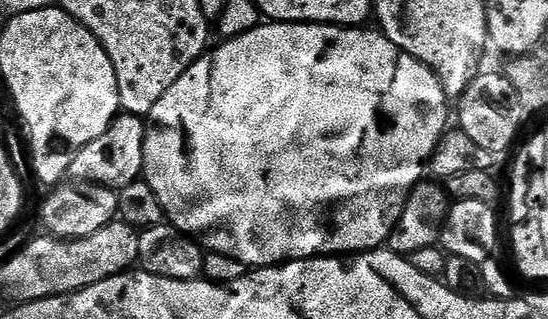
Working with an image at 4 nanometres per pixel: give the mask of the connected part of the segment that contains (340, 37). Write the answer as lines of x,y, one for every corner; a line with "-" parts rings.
267,21
260,26
254,27
249,33
238,35
235,39
220,42
221,45
215,52
212,50
210,53
204,53
204,55
167,90
165,97
161,97
161,101
157,101
157,105
153,105
149,122
147,123
143,175
147,180
147,184
153,189
153,193
157,193
157,201
161,201
161,209
163,210
166,222
170,224
170,226
176,227
178,231
184,232
192,237
198,237
201,240
202,246
206,248
207,251
225,253
229,257
241,261
248,269
254,269
256,267
274,267
280,263
290,263
292,259
347,257
352,253
362,253
364,251
373,251
382,248
390,237
391,230
395,228
395,222
401,217
401,209
405,205
409,193
424,178
423,169
425,173
425,168
428,166
429,160
434,153
435,146
438,144
439,139
442,138
444,132
448,130
447,106
449,106
449,100
445,92
443,92
441,81
431,72
430,67
426,67
424,63
417,61
417,57
405,53
397,45
393,45
393,41
389,41
389,37
383,34
382,30
363,30
367,29
364,29
362,26
337,27
333,23
276,23
274,21

